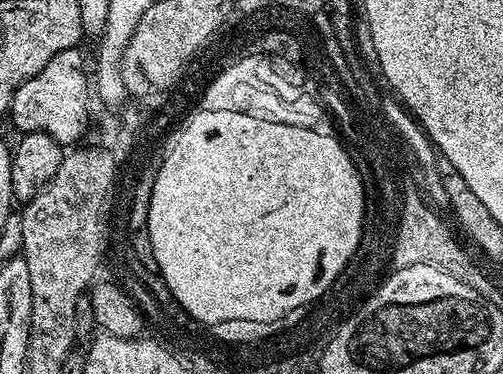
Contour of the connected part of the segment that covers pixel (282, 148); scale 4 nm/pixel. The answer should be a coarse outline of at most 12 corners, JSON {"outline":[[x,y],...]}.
{"outline":[[201,112],[153,246],[197,318],[277,318],[353,251],[333,134]]}

